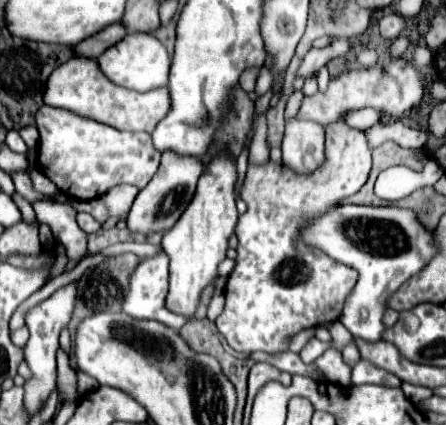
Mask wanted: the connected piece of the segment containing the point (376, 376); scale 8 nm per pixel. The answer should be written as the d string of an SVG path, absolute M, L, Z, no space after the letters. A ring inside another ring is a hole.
M360 359L360 363L352 367L352 385L362 385L362 383L378 383L378 385L384 383L384 385L398 387L400 379L390 371L380 369L366 359Z

